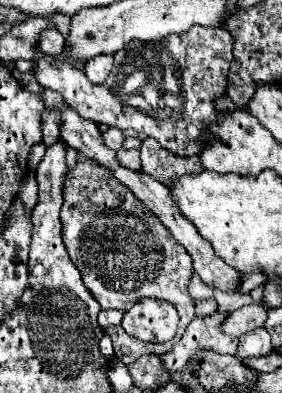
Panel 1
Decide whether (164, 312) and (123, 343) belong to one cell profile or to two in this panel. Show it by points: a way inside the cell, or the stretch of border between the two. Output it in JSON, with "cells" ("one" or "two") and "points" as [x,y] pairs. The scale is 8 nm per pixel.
{"cells":"two","points":[[121,326],[125,331],[127,331],[131,336],[134,336],[136,339],[139,339],[140,341],[154,343]]}

